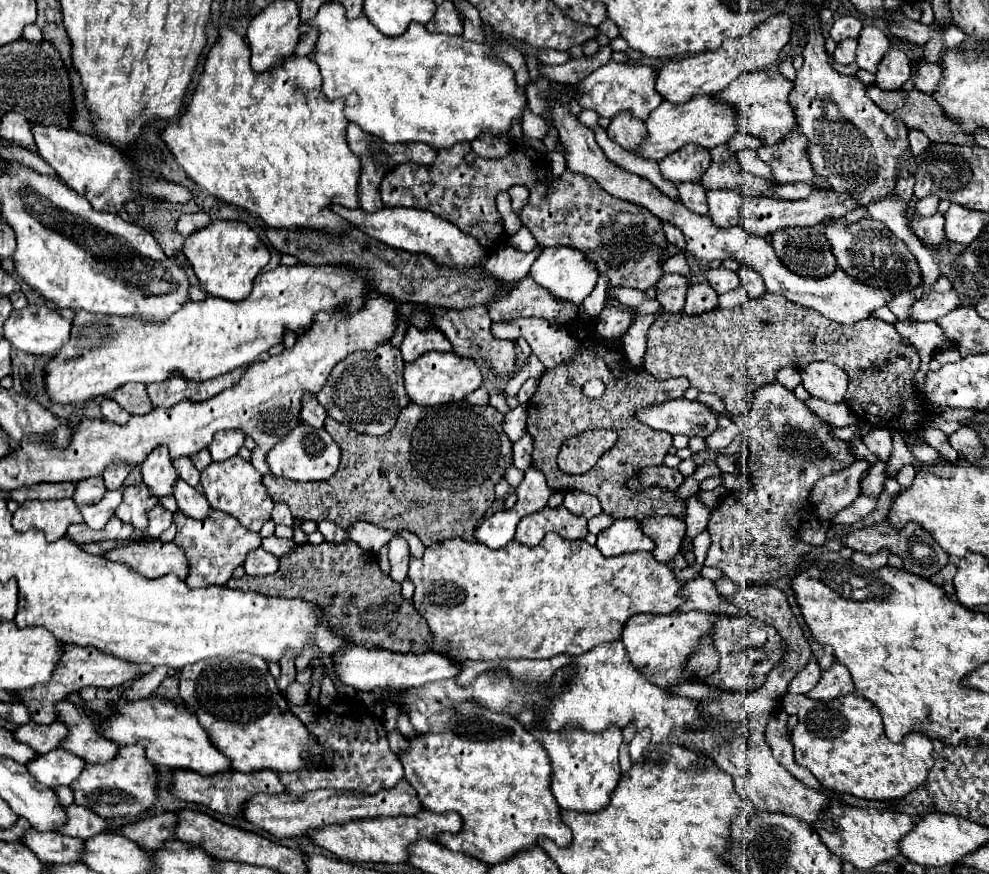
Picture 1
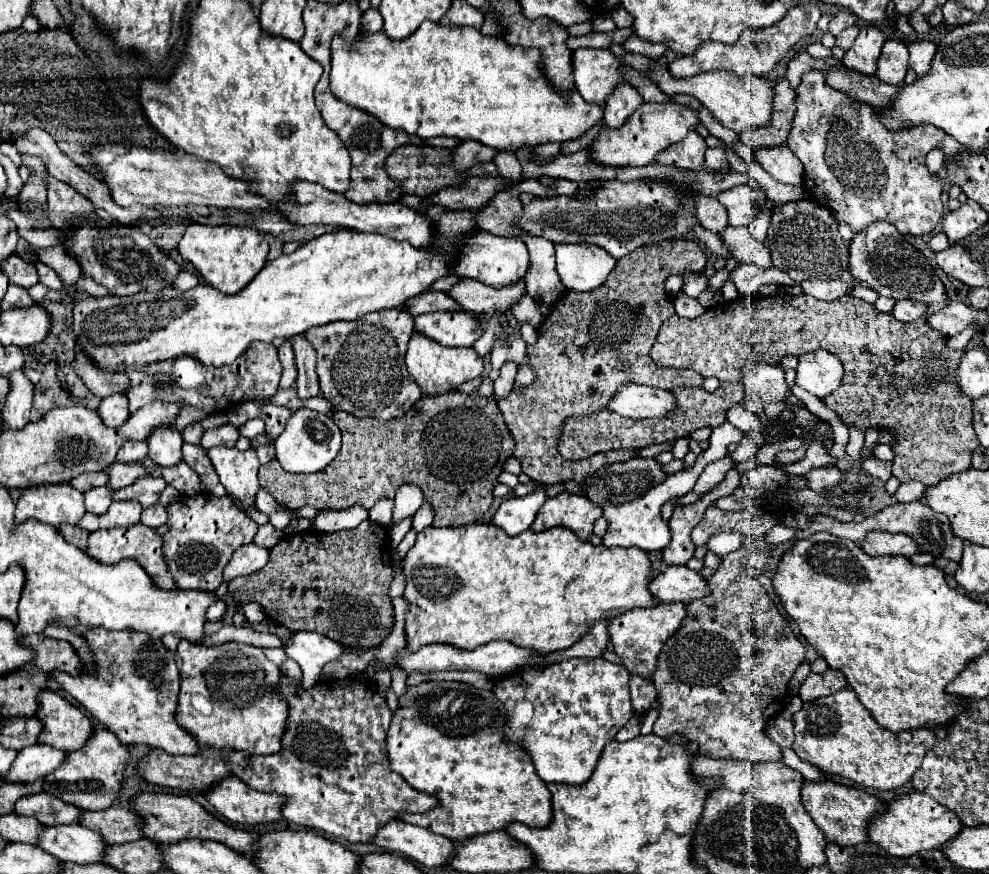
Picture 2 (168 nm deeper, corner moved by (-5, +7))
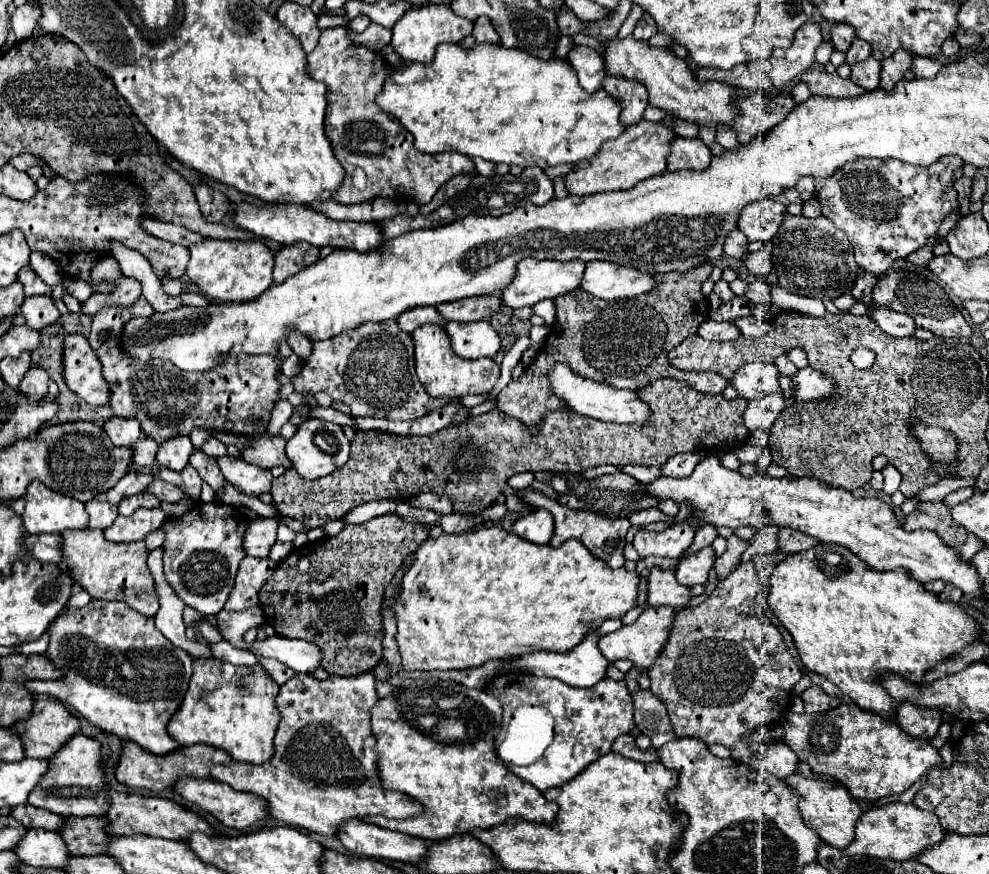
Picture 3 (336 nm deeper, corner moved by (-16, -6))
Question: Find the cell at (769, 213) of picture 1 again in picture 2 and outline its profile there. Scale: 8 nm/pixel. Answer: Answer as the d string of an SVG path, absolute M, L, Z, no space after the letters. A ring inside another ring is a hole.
M767 202L765 206L763 206L763 210L755 216L755 220L751 222L751 226L749 226L749 230L751 230L751 236L753 236L753 240L757 240L757 242L763 242L765 240L765 232L767 232L767 228L769 228L769 218L771 218L771 210L773 206Z

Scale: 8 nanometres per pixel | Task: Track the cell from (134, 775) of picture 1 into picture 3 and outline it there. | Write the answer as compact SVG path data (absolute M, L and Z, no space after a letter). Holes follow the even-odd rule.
M76 735L52 757L52 769L30 793L28 803L62 817L102 817L110 809L106 771L100 765L102 745L96 739Z

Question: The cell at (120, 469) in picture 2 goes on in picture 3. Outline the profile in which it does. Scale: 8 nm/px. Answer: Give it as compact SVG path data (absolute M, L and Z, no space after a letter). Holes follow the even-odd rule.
M158 477L148 485L146 491L152 493L152 495L156 495L160 501L168 501L168 503L174 503L174 501L178 501L178 499L184 497L184 493L176 485L170 485L170 483L166 483L166 481L158 479Z

